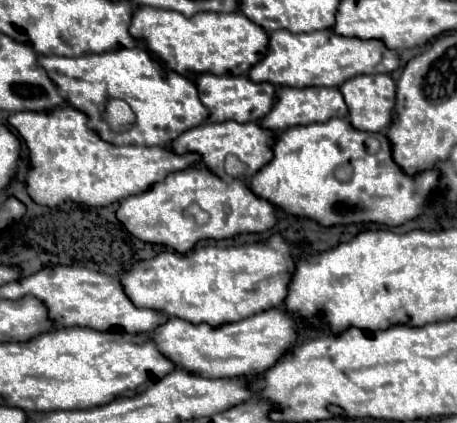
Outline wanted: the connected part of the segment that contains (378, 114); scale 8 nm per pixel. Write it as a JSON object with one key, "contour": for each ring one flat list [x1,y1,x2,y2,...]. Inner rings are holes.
{"contour":[[360,75,340,87,348,109,350,123,368,133,380,133,394,121,396,83,390,75]]}

